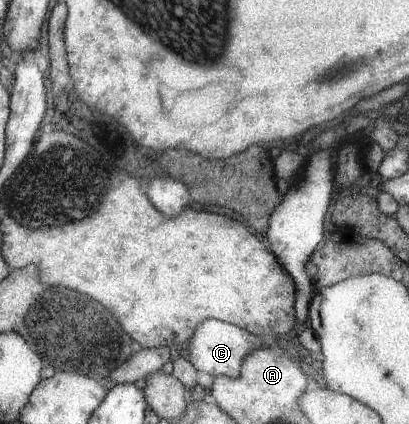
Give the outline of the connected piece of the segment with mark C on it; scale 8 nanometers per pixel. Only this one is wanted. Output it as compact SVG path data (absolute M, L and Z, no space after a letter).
M209 318L197 326L190 342L187 343L189 348L188 360L198 371L205 371L205 373L209 373L213 377L224 375L236 378L240 376L241 364L244 363L245 356L257 348L268 348L269 340L271 339L261 339L261 337L249 333L236 325Z

